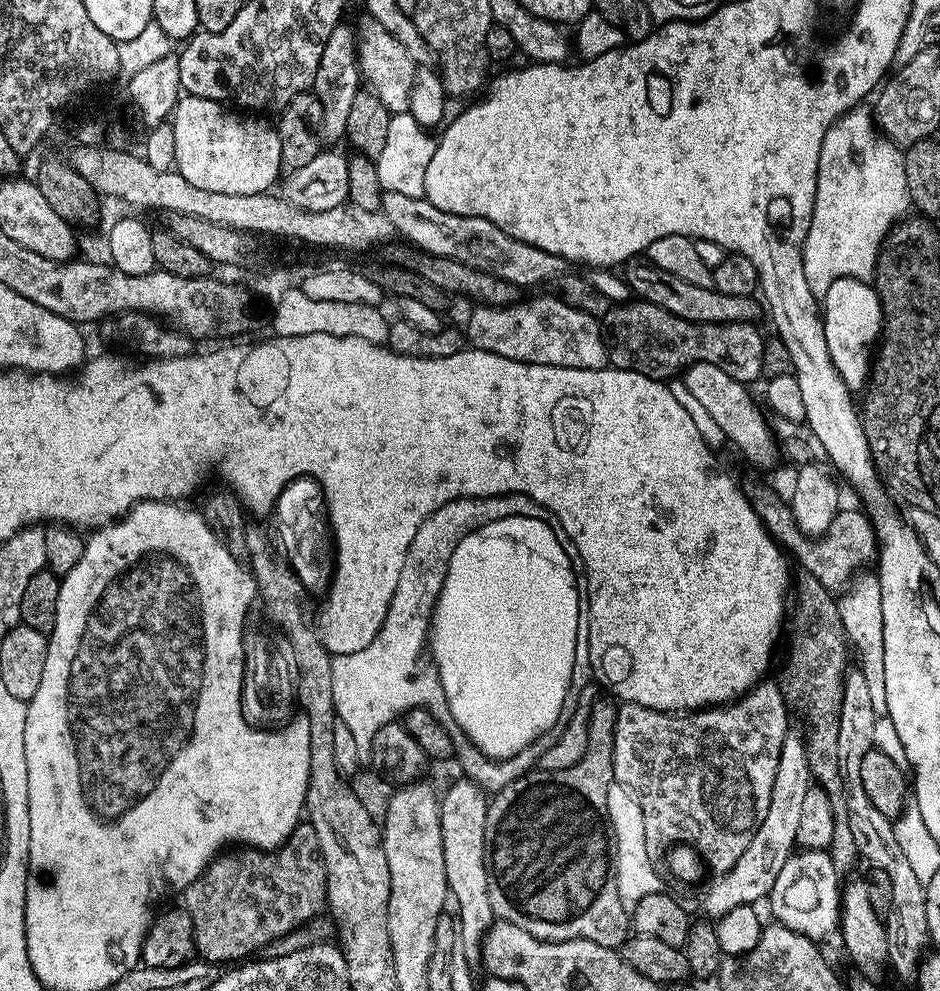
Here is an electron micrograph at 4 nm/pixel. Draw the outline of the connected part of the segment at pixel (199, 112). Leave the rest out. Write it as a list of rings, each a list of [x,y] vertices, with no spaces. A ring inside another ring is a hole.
[[[181,95],[170,117],[174,132],[175,171],[186,178],[193,186],[202,190],[218,190],[222,194],[258,194],[267,192],[272,183],[281,175],[280,134],[275,127],[259,124],[256,120],[247,120],[239,116],[231,107],[218,100],[207,100],[197,96]]]

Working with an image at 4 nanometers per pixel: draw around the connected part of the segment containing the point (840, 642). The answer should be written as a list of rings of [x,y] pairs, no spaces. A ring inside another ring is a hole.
[[[801,571],[799,575],[794,580],[796,609],[793,612],[791,609],[786,620],[788,665],[784,668],[782,691],[789,705],[804,715],[802,724],[806,729],[806,758],[810,762],[813,781],[829,796],[835,820],[828,853],[835,872],[848,876],[862,858],[850,829],[848,798],[838,760],[839,715],[842,712],[844,679],[850,666],[850,643],[842,615],[839,614],[837,597],[810,573]]]

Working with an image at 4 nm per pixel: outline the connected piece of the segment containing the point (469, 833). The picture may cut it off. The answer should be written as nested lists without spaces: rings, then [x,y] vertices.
[[[459,779],[442,792],[440,825],[446,862],[446,882],[454,904],[456,900],[455,919],[458,921],[458,938],[466,953],[466,962],[476,966],[481,963],[480,946],[484,943],[484,935],[494,923],[488,889],[488,847],[486,846],[486,818],[490,800],[481,785],[471,779]]]

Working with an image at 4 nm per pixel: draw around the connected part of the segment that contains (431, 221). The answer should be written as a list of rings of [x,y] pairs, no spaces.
[[[385,191],[382,211],[384,217],[392,223],[395,235],[403,238],[411,247],[429,256],[441,256],[447,260],[457,260],[466,266],[474,266],[515,284],[520,290],[531,284],[547,285],[566,268],[566,262],[560,256],[538,250],[538,246],[530,246],[506,234],[506,230],[494,226],[494,222],[477,216],[438,210],[438,206],[431,204],[425,197],[407,197],[398,191]]]

